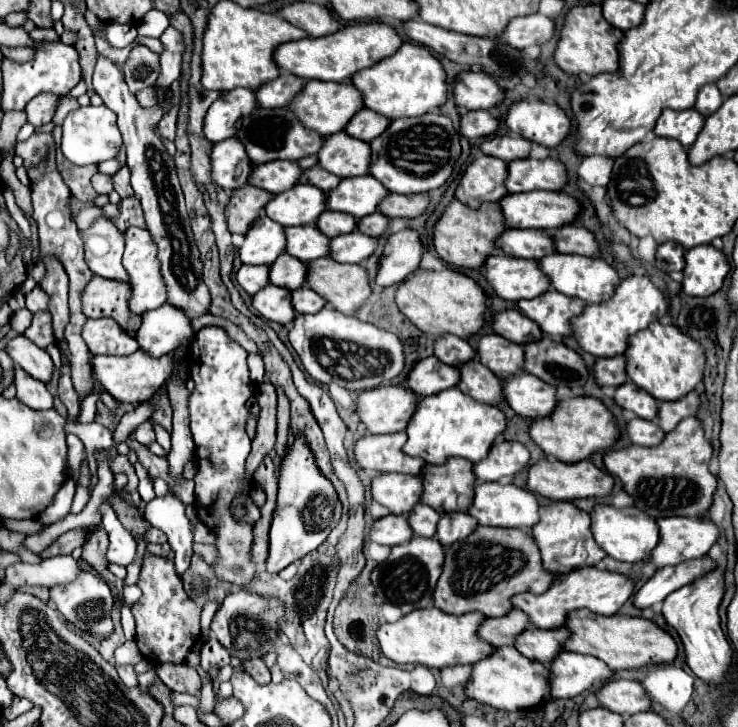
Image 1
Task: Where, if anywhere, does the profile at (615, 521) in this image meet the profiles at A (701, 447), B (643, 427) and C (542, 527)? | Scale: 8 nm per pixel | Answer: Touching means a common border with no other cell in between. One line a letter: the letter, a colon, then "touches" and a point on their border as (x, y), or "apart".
A: touches (645, 513)
B: apart
C: touches (593, 537)

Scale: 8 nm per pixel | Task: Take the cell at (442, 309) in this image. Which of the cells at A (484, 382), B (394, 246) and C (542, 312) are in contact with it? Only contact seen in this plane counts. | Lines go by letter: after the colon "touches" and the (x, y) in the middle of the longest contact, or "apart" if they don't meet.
A: apart
B: touches (408, 276)
C: apart

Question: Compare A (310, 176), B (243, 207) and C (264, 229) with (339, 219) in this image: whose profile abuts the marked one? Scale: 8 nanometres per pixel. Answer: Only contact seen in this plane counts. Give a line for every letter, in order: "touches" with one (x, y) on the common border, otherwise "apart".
A: apart
B: apart
C: apart

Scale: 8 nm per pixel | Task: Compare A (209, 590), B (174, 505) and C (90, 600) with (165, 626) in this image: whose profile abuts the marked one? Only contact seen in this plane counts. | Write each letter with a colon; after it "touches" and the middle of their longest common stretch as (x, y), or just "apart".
A: touches (187, 594)
B: touches (175, 569)
C: apart

